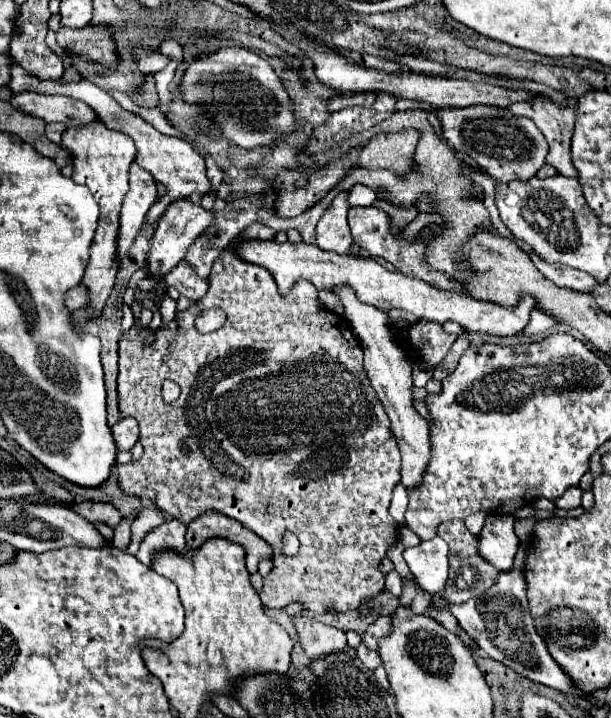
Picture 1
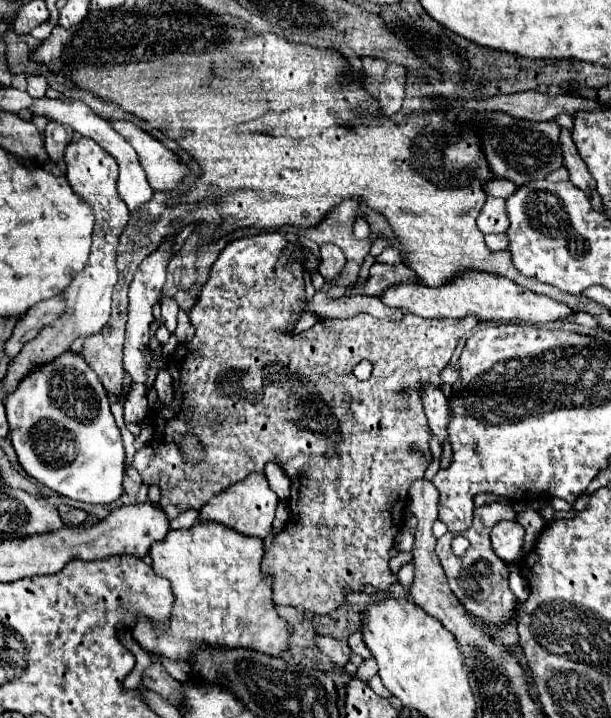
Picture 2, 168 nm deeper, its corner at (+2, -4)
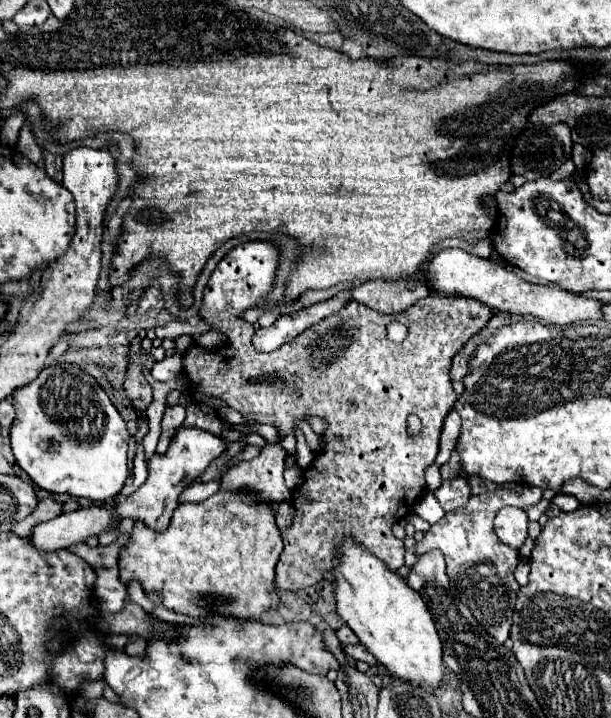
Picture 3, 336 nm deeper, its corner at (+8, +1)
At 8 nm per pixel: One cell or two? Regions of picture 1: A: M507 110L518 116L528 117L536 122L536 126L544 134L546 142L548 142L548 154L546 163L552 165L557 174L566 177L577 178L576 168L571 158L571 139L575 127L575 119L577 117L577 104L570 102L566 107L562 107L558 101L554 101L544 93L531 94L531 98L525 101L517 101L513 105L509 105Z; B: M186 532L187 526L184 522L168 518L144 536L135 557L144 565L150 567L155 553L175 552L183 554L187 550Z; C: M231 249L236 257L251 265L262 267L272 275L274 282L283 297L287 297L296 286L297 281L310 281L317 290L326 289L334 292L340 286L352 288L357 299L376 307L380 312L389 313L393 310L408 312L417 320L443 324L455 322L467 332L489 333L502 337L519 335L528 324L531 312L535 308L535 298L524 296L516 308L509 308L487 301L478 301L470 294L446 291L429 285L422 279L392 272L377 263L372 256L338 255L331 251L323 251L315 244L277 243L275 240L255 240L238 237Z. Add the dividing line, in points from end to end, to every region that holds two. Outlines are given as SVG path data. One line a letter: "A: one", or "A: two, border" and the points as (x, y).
A: one
B: one
C: one

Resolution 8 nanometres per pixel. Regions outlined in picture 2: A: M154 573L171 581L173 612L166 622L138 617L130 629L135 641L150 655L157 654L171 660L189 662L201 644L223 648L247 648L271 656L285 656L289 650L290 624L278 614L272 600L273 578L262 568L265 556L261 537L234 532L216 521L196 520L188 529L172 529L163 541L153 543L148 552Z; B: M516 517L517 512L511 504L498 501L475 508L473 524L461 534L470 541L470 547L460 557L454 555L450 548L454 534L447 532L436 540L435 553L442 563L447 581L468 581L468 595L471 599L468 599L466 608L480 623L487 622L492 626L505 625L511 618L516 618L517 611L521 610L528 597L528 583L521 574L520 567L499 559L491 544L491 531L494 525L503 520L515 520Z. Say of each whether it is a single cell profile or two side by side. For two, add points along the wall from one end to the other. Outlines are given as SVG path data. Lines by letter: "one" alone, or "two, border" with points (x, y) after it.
A: one
B: two, border (509, 564), (508, 584), (518, 603), (517, 610)

